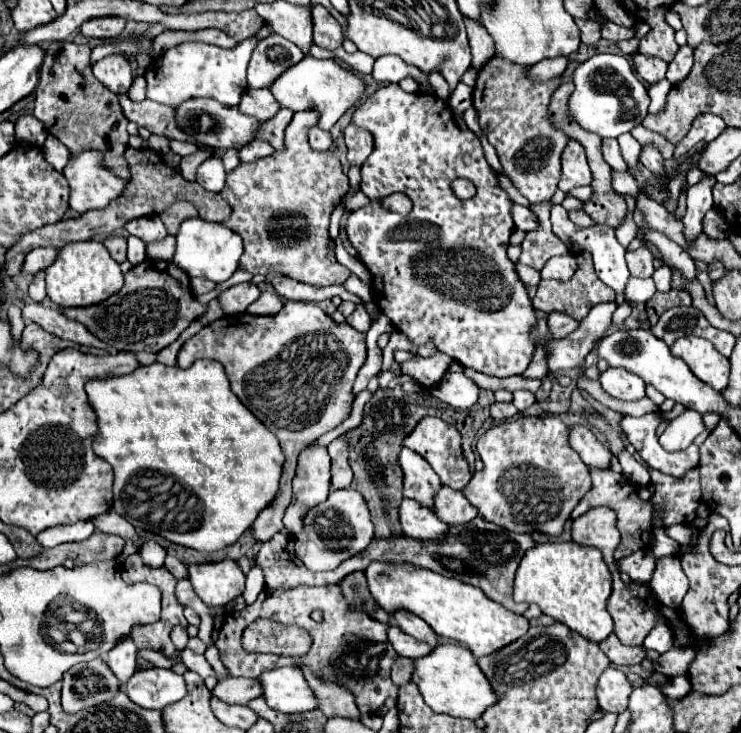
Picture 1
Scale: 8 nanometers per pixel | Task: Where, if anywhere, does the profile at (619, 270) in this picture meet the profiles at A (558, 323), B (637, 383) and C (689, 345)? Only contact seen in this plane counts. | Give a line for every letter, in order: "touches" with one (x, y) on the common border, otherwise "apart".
A: apart
B: apart
C: apart

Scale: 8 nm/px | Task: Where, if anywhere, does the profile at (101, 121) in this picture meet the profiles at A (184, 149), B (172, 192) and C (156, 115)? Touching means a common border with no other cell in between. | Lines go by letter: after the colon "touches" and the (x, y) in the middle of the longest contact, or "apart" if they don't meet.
A: apart
B: touches (126, 162)
C: touches (121, 108)

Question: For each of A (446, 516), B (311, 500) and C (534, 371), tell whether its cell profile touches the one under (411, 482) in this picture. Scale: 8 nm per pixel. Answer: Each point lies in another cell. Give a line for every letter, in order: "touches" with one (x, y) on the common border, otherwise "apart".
A: touches (434, 495)
B: apart
C: apart

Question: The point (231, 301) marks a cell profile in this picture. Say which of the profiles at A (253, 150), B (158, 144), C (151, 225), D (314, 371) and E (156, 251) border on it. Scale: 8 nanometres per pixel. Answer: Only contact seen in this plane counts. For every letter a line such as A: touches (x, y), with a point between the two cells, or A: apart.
A: apart
B: apart
C: apart
D: touches (235, 313)
E: apart

